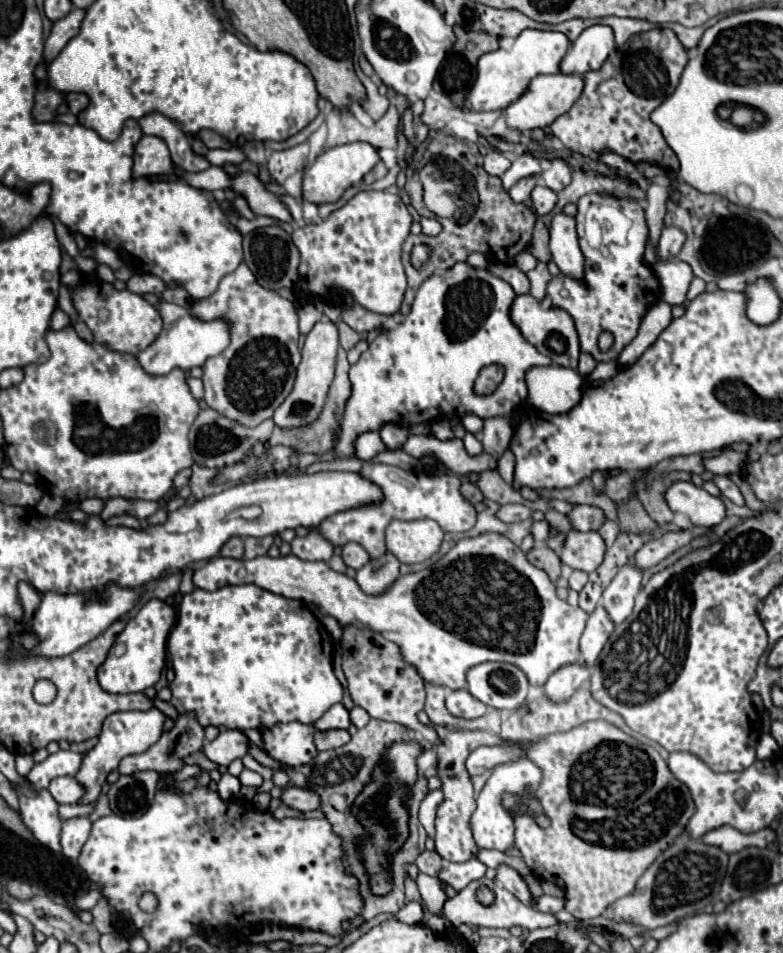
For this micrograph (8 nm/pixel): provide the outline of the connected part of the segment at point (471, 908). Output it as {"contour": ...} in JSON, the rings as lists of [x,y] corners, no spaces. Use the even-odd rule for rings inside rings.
{"contour":[[[482,877],[478,881],[472,881],[468,887],[464,887],[456,897],[448,899],[444,903],[444,913],[442,913],[444,919],[448,919],[452,925],[460,925],[460,923],[466,923],[466,925],[478,925],[478,927],[504,927],[504,929],[510,929],[512,925],[520,925],[520,927],[526,927],[526,929],[538,929],[538,927],[550,927],[556,923],[556,917],[550,915],[550,913],[540,913],[540,911],[534,911],[532,907],[520,903],[520,899],[516,899],[512,893],[504,891],[504,887],[496,885],[494,881]],[[480,887],[490,887],[494,891],[494,903],[492,905],[482,905],[478,899],[476,899],[476,891]]]}

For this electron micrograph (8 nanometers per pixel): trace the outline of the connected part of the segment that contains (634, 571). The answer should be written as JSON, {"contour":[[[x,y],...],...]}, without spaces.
{"contour":[[[626,563],[620,567],[612,583],[606,587],[602,595],[602,605],[608,609],[612,621],[622,623],[634,607],[634,597],[642,587],[642,569],[634,563]]]}

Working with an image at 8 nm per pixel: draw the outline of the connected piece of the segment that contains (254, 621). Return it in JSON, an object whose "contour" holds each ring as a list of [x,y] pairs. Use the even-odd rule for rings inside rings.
{"contour":[[[226,585],[212,593],[196,589],[184,595],[178,621],[168,637],[168,653],[176,673],[170,683],[170,705],[180,715],[192,713],[204,729],[214,725],[266,731],[276,723],[290,721],[312,725],[334,703],[342,701],[344,689],[332,669],[332,641],[326,627],[304,601],[286,599],[256,585]]]}

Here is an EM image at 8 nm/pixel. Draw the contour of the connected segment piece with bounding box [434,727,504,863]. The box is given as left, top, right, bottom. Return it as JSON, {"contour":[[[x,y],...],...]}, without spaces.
{"contour":[[[438,727],[436,729],[438,735],[442,737],[442,745],[438,747],[438,775],[444,781],[442,791],[444,791],[444,803],[438,807],[436,813],[436,851],[438,855],[442,855],[448,861],[454,863],[462,863],[474,857],[476,853],[476,843],[472,839],[472,831],[470,831],[470,815],[475,811],[476,800],[474,798],[474,788],[464,761],[470,755],[472,749],[482,747],[482,745],[500,745],[504,743],[504,739],[500,735],[492,735],[488,731],[454,731],[448,727]]]}

